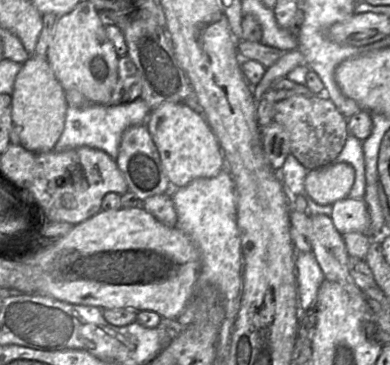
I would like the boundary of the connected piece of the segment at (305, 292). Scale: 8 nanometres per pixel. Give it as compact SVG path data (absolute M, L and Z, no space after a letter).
M297 252L295 270L299 295L299 312L315 306L318 289L325 279L312 252Z

